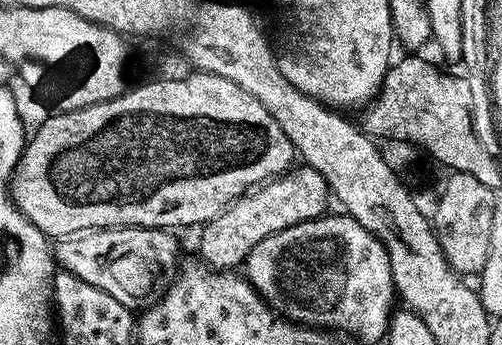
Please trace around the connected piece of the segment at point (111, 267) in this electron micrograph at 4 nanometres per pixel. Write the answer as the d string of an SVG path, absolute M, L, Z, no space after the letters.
M88 228L60 237L55 244L55 260L64 271L91 282L133 310L136 304L152 301L178 271L177 240L173 236L163 228Z

